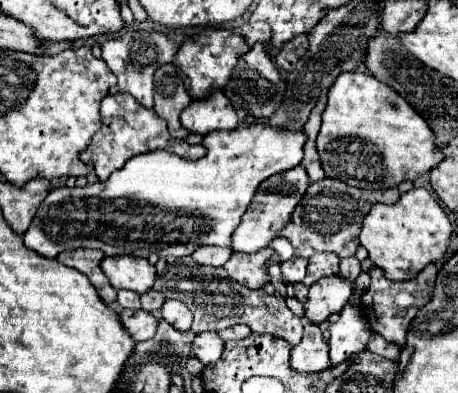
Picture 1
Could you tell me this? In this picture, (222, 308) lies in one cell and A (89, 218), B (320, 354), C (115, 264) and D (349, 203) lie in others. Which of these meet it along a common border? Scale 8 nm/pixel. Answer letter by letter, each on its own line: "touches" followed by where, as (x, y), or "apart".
A: touches (171, 258)
B: touches (302, 335)
C: touches (154, 276)
D: apart

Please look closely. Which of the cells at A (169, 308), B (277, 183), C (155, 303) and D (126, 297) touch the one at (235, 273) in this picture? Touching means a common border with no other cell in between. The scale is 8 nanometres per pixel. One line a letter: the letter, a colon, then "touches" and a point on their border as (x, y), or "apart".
A: apart
B: touches (250, 252)
C: apart
D: apart

